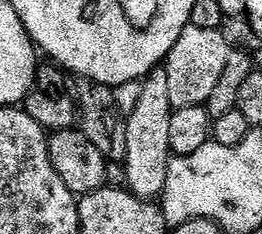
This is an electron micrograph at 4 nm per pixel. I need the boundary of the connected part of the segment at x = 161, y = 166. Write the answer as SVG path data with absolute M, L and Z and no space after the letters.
M164 68L151 70L141 86L142 91L134 102L134 111L125 115L128 132L128 152L124 163L127 170L126 186L136 197L158 200L165 188L168 164L172 157L168 131L172 128L175 108L168 96L168 72Z

